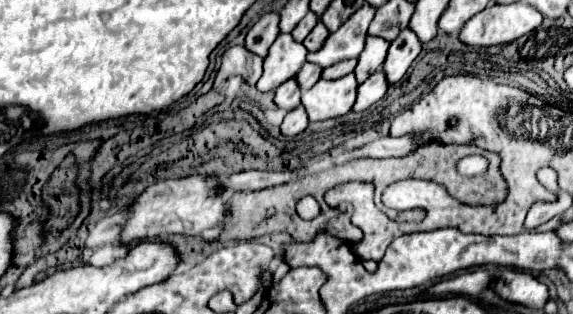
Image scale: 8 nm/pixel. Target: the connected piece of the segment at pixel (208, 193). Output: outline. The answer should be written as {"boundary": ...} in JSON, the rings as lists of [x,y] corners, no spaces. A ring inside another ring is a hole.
{"boundary":[[[194,174],[188,178],[162,180],[148,186],[128,208],[130,216],[122,224],[120,242],[128,246],[134,242],[142,242],[146,238],[154,240],[164,234],[196,236],[202,234],[206,228],[218,226],[226,218],[226,194],[220,194],[214,182],[214,178]]]}

